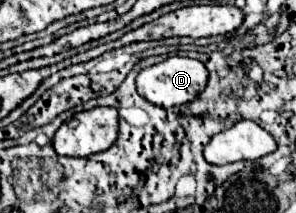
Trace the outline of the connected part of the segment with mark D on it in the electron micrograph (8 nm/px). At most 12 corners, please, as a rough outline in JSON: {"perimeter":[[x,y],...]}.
{"perimeter":[[170,56],[136,78],[142,98],[172,108],[208,80],[200,60]]}

